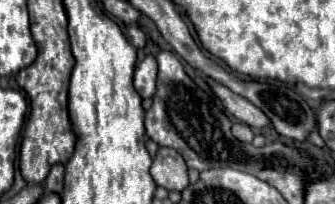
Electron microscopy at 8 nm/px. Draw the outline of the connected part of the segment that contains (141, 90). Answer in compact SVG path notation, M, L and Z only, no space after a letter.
M147 56L133 74L133 86L141 98L151 98L155 94L155 78L157 78L157 64L153 56Z

